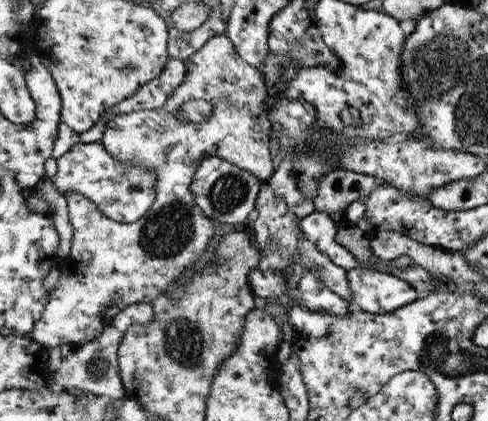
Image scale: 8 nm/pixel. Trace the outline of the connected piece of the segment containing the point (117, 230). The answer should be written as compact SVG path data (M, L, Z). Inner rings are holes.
M224 33L210 38L184 62L187 67L184 83L177 87L162 108L116 115L107 122L101 139L102 145L106 146L106 150L120 163L138 161L154 167L157 198L149 212L134 222L121 223L108 218L104 211L88 201L84 195L65 194L73 228L72 246L66 261L59 266L61 276L58 278L58 285L49 294L45 312L29 335L35 342L48 349L69 343L78 345L93 341L122 309L136 303L151 303L158 295L168 290L171 282L181 278L184 273L186 277L186 270L190 270L194 262L198 262L204 256L204 252L208 250L208 242L214 236L214 226L210 217L206 218L202 214L202 209L192 192L192 184L202 161L211 156L220 157L252 173L263 182L270 179L274 172L274 162L268 146L272 124L264 114L262 106L266 98L266 86L262 82L260 72L252 63L241 58L236 44ZM194 100L204 100L211 105L209 118L204 122L176 119L174 114L186 102Z

